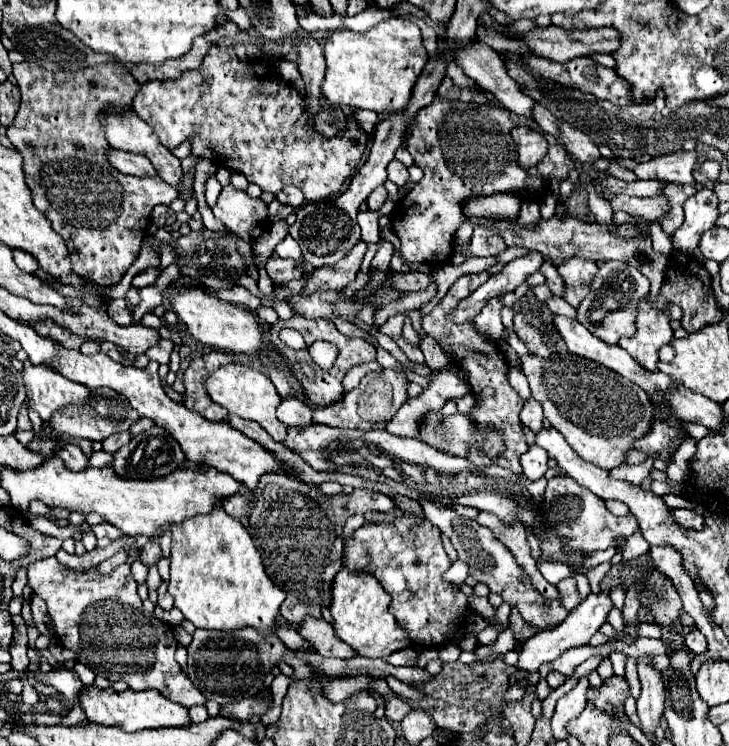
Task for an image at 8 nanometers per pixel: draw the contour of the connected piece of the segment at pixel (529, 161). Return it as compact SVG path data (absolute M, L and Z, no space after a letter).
M514 128L512 132L512 138L518 146L518 162L528 168L528 166L534 166L538 164L544 156L546 156L546 150L548 150L548 142L544 140L542 134L530 130L530 128Z

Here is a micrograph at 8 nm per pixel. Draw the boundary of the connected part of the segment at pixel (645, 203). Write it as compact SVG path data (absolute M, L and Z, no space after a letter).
M604 192L602 198L612 206L614 212L622 210L622 212L628 212L628 214L634 214L634 216L642 216L650 222L658 220L660 216L664 216L668 212L668 200L666 200L664 194L656 196L656 198L630 198L626 194L608 196Z

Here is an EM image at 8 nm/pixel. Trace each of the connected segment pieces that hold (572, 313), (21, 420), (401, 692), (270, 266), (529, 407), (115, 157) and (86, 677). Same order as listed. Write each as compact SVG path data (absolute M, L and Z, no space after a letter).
M554 296L554 298L550 298L546 304L548 304L548 308L550 308L554 314L560 314L560 316L566 316L566 318L576 318L576 310L570 308L570 304L568 304L564 298Z
M26 399L24 404L22 404L20 413L18 415L17 429L21 431L27 431L33 429L32 423L27 413L27 408L29 408L29 405L27 403L28 400Z
M386 678L386 682L398 696L404 696L404 698L410 698L410 700L422 700L422 692L418 692L416 688L410 688L408 684L404 684L396 678Z
M274 254L266 264L266 272L274 284L286 284L294 278L302 278L304 266L304 260L284 260Z
M530 400L524 404L522 412L520 412L520 420L526 428L530 428L532 432L540 432L542 430L542 420L544 420L544 414L542 414L542 406L536 402L536 400Z
M112 148L110 150L110 164L114 164L114 168L118 168L122 174L132 174L132 176L156 176L156 168L152 166L152 162L142 156L142 154L132 154L132 152L122 152Z
M77 662L73 670L78 674L84 686L90 686L94 683L96 675L88 666L84 666L84 664Z

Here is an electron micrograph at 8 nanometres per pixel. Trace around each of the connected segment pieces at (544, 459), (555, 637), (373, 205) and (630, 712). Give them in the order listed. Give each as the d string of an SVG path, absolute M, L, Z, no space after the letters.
M530 446L530 450L520 456L520 464L524 468L524 476L540 480L548 470L548 452L540 446Z
M602 590L600 594L590 594L586 600L582 600L568 616L562 624L558 624L556 628L552 630L544 630L544 632L538 632L534 634L532 638L528 638L524 644L522 644L522 652L520 652L520 660L518 660L518 668L522 672L536 672L540 668L540 664L544 662L552 662L556 660L564 650L572 648L572 646L584 646L588 644L588 640L592 638L594 632L600 630L600 626L606 622L610 610L614 608L610 596L606 590Z
M378 186L378 188L368 196L368 200L366 200L368 210L378 210L378 208L384 204L384 200L386 200L386 198L388 198L386 188L384 188L384 186Z
M628 696L624 701L624 710L630 721L635 726L641 728L641 723L637 716L636 699L633 696Z

